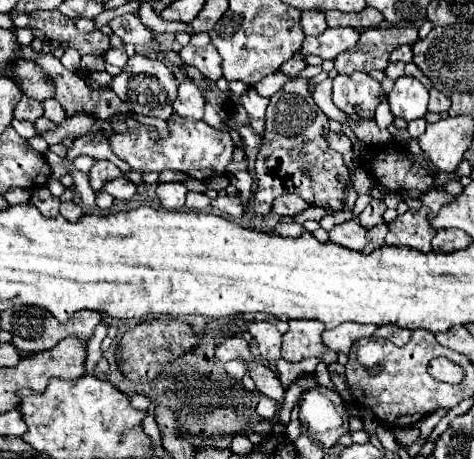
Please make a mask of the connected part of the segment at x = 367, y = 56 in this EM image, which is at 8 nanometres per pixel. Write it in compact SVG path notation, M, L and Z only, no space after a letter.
M374 27L362 31L362 39L354 51L346 51L334 59L334 67L338 73L354 73L364 71L370 73L372 69L384 69L388 63L390 53L400 45L412 45L418 39L418 29L408 27Z

